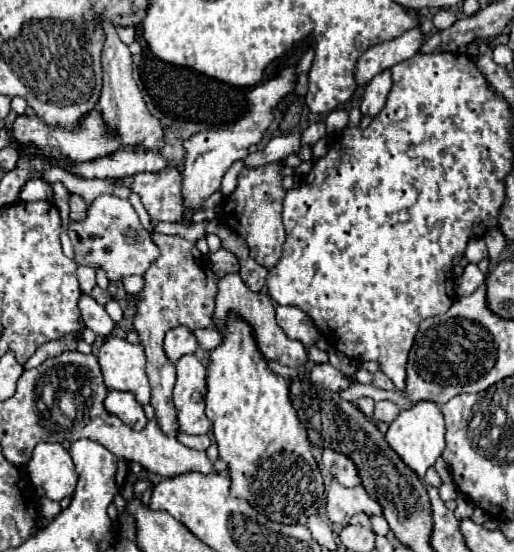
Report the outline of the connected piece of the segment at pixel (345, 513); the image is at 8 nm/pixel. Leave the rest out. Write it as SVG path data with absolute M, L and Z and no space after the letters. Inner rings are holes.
M337 479L331 481L331 487L327 491L327 517L331 523L337 523L341 527L349 525L349 519L357 513L363 511L365 515L381 515L381 505L367 495L367 491L357 485L353 489L341 487Z

